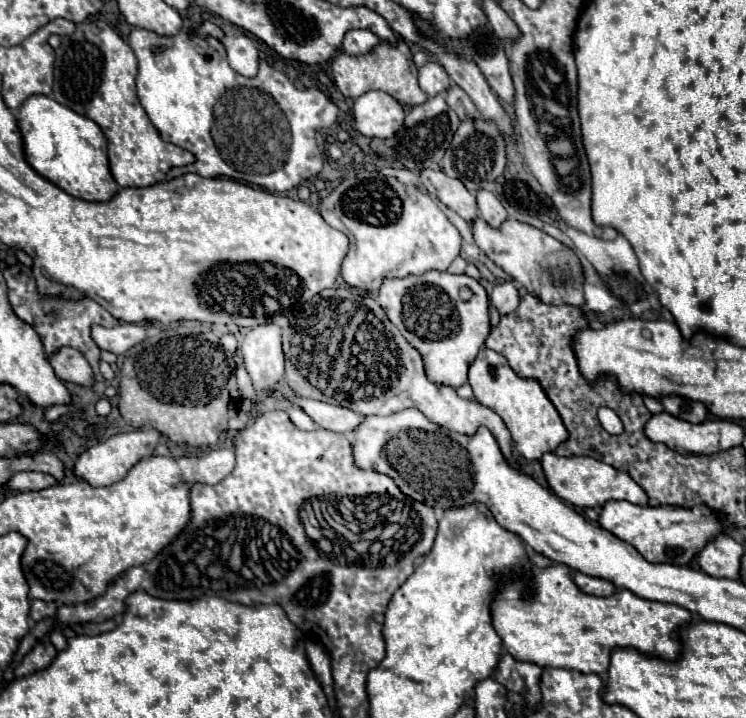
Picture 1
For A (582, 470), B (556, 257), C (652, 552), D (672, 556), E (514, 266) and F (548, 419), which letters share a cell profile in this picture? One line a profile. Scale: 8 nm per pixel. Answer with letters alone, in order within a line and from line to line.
A
B E
C D
F

